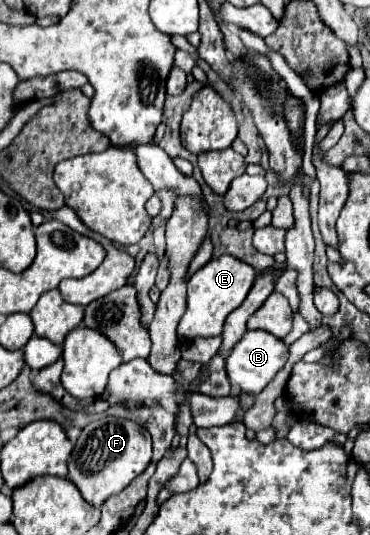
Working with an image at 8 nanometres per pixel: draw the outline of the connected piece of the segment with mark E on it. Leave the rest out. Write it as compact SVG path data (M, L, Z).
M221 255L217 259L211 259L187 283L187 309L179 321L177 337L195 339L195 337L221 335L227 315L245 301L255 277L257 277L257 271L237 257Z

